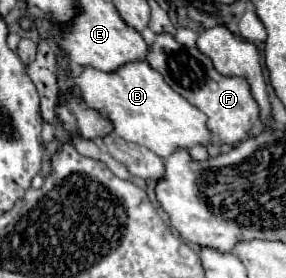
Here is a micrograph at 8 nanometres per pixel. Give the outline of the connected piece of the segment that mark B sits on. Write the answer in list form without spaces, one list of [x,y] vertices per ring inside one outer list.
[[[127,63],[113,73],[103,73],[93,67],[83,67],[81,75],[75,77],[75,85],[83,101],[105,111],[113,121],[113,133],[125,141],[149,147],[159,157],[169,157],[177,149],[191,149],[195,145],[209,145],[211,131],[207,129],[207,115],[185,101],[169,83],[147,63]]]

